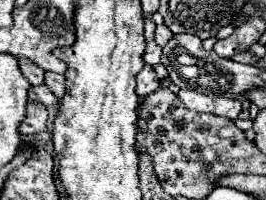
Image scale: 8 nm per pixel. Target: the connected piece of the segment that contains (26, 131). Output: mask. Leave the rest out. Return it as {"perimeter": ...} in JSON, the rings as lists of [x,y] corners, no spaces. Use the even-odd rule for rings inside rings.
{"perimeter":[[[28,101],[26,103],[26,117],[20,123],[20,133],[22,135],[32,135],[32,133],[40,133],[48,127],[48,109],[42,103],[36,101]]]}

